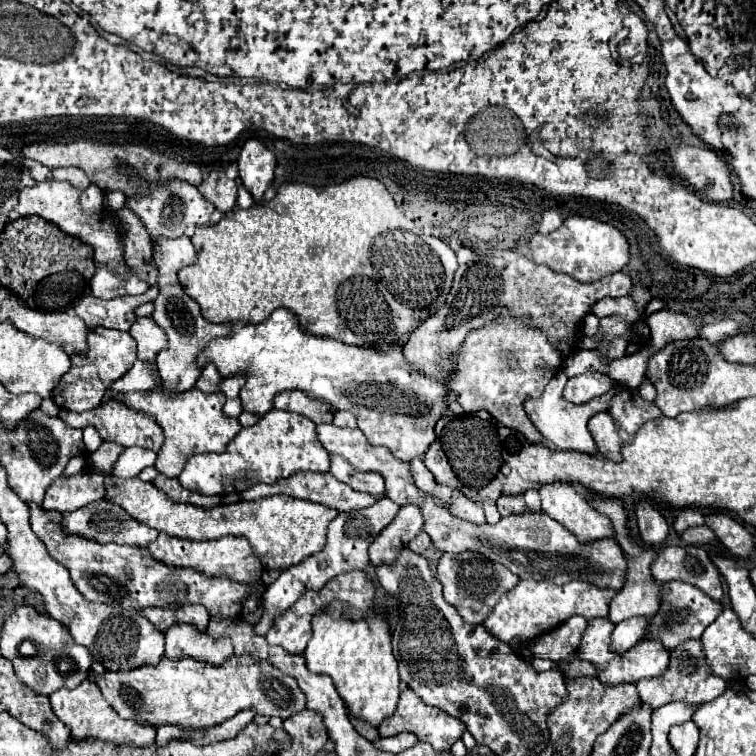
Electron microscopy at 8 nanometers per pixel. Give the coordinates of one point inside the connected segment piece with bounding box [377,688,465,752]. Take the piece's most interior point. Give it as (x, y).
(431, 725)

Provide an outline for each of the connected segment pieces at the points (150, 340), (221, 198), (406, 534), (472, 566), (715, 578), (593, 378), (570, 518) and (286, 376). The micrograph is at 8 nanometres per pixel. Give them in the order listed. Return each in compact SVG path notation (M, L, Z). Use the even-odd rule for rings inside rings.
M137 318L129 334L137 342L137 358L155 362L157 350L165 350L165 332L151 318Z
M213 170L199 186L199 192L223 214L231 212L235 208L237 200L237 182L227 178L225 172Z
M415 504L401 506L395 520L375 538L369 546L369 558L373 566L393 562L397 554L409 544L413 536L423 530L423 516Z
M463 552L463 554L443 554L437 564L437 580L443 586L445 600L459 612L459 616L469 624L483 624L489 612L495 608L501 594L511 590L519 576L515 576L505 566L491 562L483 554Z
M667 546L653 562L653 578L661 584L679 580L701 588L713 600L721 600L721 576L709 554L697 546Z
M585 372L567 380L563 398L573 404L585 404L597 396L603 396L613 386L613 380L601 372Z
M545 484L539 488L539 496L543 512L569 528L581 542L599 540L613 534L609 518L595 512L571 484Z
M289 308L275 310L267 320L259 324L245 324L229 338L213 340L199 356L199 362L201 364L213 362L219 368L221 376L225 378L235 374L247 376L247 384L241 388L241 402L247 412L263 416L273 408L275 394L285 390L303 390L311 398L329 402L337 410L349 410L357 418L357 426L373 446L389 448L393 456L403 462L411 462L413 458L429 450L429 446L435 440L435 424L449 408L449 400L447 400L449 390L441 382L433 378L425 378L425 374L419 374L417 370L413 370L405 360L401 346L391 346L389 350L381 352L373 348L349 346L333 338L307 334L303 332L297 316Z

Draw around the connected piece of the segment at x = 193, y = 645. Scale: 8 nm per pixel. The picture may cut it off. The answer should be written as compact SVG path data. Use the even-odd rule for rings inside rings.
M177 624L165 632L165 656L171 660L177 658L195 658L209 664L221 664L233 654L233 644L229 638L209 638L207 632L199 632L195 626Z

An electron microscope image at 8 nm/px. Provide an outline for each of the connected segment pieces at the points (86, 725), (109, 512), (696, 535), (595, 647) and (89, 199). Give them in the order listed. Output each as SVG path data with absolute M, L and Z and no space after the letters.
M91 680L81 682L73 690L69 690L69 688L57 690L49 696L49 700L51 700L53 712L57 714L57 718L61 718L71 728L71 734L77 740L83 740L87 736L95 736L105 742L117 742L117 744L129 744L129 746L151 746L155 742L155 728L141 726L139 722L133 722L131 718L129 720L121 718L109 706L109 702L105 702L101 690Z
M97 500L91 502L89 506L83 506L81 510L69 512L63 518L63 528L73 532L73 534L81 534L89 540L97 540L97 542L117 542L117 544L129 544L129 546L149 546L155 538L157 538L157 530L151 526L145 526L141 522L137 522L133 516L129 516L121 506L109 502L109 500Z
M697 526L697 528L685 530L685 534L679 534L679 538L685 544L709 544L715 540L715 534L709 526Z
M593 618L593 620L587 620L587 630L585 630L583 640L581 640L579 648L577 648L577 656L581 660L585 660L585 662L589 662L589 664L595 666L597 678L603 684L609 684L609 686L615 686L615 684L637 684L641 678L659 676L659 674L663 674L667 670L667 666L669 666L669 652L659 642L659 638L645 636L633 648L629 648L627 652L617 654L617 652L611 650L609 630L611 630L609 618Z
M91 184L85 192L83 192L83 196L81 196L81 204L83 204L83 210L87 210L87 212L99 212L101 210L101 206L103 206L103 192L101 192L101 188L99 186L95 186L95 184Z

